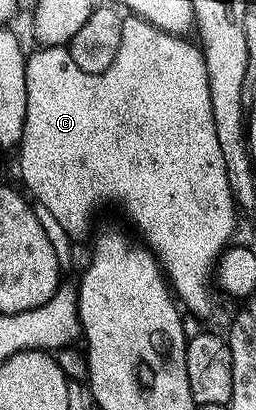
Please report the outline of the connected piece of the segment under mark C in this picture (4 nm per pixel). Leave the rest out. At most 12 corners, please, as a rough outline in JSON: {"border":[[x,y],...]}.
{"border":[[126,16],[114,62],[25,58],[24,192],[122,205],[195,316],[239,213],[205,56]]}

